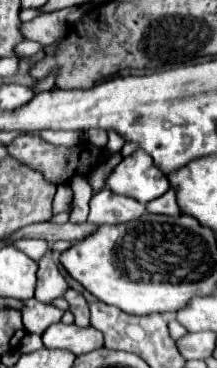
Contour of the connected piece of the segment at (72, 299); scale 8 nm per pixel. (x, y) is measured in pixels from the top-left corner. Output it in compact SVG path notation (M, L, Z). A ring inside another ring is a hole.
M67 290L63 296L69 302L69 310L75 314L75 324L89 324L89 304L87 300L75 292L75 290Z

